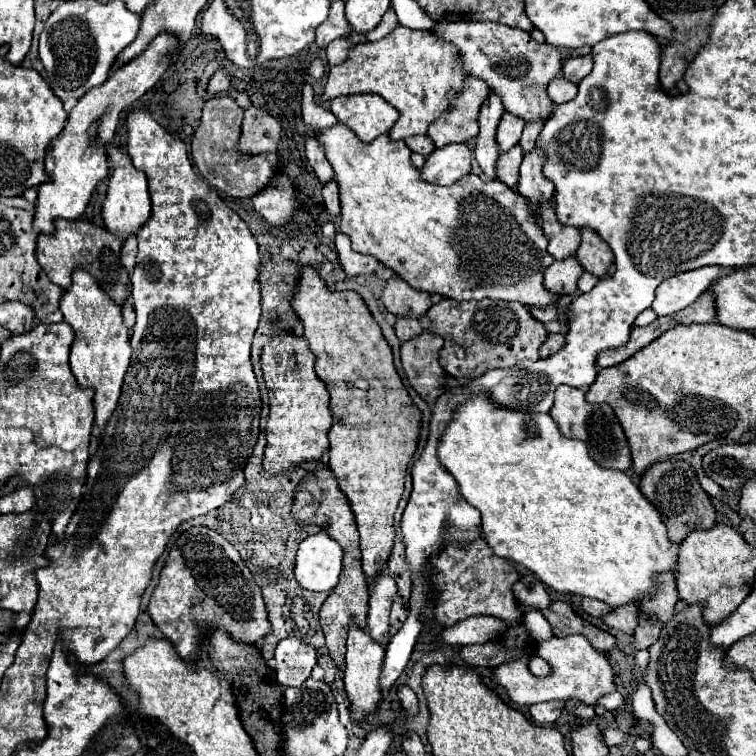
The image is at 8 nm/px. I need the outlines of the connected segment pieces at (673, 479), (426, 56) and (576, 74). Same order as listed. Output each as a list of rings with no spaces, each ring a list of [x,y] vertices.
[[[660,460],[656,466],[646,468],[640,480],[640,490],[662,514],[662,520],[668,528],[668,538],[674,544],[682,542],[692,530],[712,528],[716,524],[716,510],[710,502],[710,496],[702,490],[694,468],[684,460]]]
[[[398,26],[394,32],[390,32],[386,38],[382,38],[378,42],[358,44],[356,48],[352,48],[348,62],[344,62],[340,66],[332,66],[330,74],[328,74],[324,96],[328,100],[342,96],[342,94],[356,94],[356,92],[374,92],[374,94],[382,96],[386,102],[390,102],[400,112],[398,122],[390,130],[390,138],[404,140],[408,136],[426,134],[428,126],[448,110],[448,104],[452,102],[452,98],[464,88],[466,76],[468,76],[468,72],[462,68],[460,50],[452,42],[438,38],[438,34],[434,34],[434,30],[408,30],[404,26]]]
[[[572,56],[572,58],[564,58],[562,60],[562,74],[566,80],[578,84],[584,76],[590,74],[592,70],[592,56]]]

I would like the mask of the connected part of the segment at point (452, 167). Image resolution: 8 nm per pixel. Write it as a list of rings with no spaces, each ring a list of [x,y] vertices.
[[[448,144],[426,158],[420,178],[430,184],[450,186],[470,172],[470,162],[472,150],[466,144]]]

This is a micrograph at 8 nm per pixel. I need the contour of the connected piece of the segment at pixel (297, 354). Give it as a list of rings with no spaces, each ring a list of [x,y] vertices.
[[[282,334],[270,340],[270,344],[262,350],[262,372],[268,388],[270,398],[270,414],[266,422],[266,448],[262,466],[268,474],[284,474],[298,468],[302,462],[320,460],[322,454],[328,450],[328,432],[332,428],[332,416],[330,416],[330,396],[324,386],[324,382],[314,372],[314,354],[308,352],[308,344],[304,344],[304,338],[296,338],[294,334]]]

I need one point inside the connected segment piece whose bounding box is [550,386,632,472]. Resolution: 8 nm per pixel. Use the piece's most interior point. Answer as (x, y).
(596, 424)

